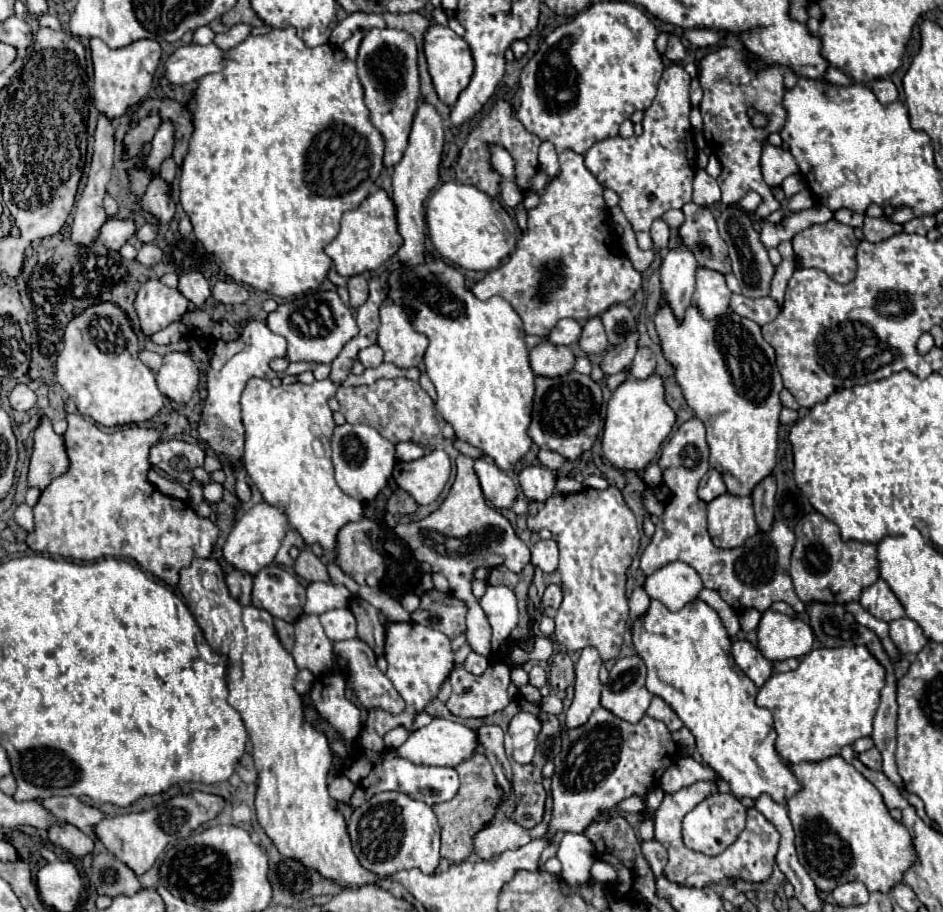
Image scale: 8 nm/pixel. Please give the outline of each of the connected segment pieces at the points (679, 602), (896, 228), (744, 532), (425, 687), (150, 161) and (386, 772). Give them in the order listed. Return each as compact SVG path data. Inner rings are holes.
M681 561L665 565L645 581L647 595L651 599L661 601L669 611L683 609L689 601L693 601L699 595L701 589L703 583L699 581L695 569L683 565Z
M865 217L865 225L863 225L865 239L871 241L871 243L877 243L877 241L881 241L881 239L887 239L887 237L891 237L893 233L899 233L901 229L903 229L901 225L891 223L887 217L879 217L879 219Z
M723 493L711 503L707 503L707 527L715 547L741 547L749 537L759 531L753 515L751 497L741 499Z
M391 623L385 633L385 659L387 659L387 677L397 689L397 693L405 699L407 707L401 715L391 717L391 713L369 713L367 727L373 727L379 735L395 727L405 727L411 731L415 715L423 711L439 693L439 687L453 671L453 651L451 639L435 629L427 629L419 623Z
M165 121L159 125L153 141L151 141L151 153L145 161L145 171L151 171L151 177L159 177L159 167L161 163L171 157L171 151L173 151L173 131L175 127L171 125L171 121Z
M389 751L383 759L383 763L375 765L373 771L361 781L357 783L357 791L351 797L351 807L359 807L363 803L367 803L373 795L383 793L383 791L397 791L397 793L405 793L415 801L423 801L427 805L437 805L443 801L449 801L455 797L459 789L459 777L455 773L453 767L429 767L429 765L415 765L407 759L397 757L395 751Z

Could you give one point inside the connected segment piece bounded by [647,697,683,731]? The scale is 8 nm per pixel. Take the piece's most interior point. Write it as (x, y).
(659, 709)

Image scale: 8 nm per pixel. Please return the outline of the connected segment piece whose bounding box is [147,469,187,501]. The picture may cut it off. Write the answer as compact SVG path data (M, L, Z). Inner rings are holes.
M153 469L149 471L147 479L149 479L151 485L155 485L155 489L157 489L159 493L163 493L163 495L167 495L167 497L173 497L173 499L181 499L181 501L187 499L187 489L185 489L183 485L173 483L173 481L169 481L169 479L163 479L163 477L157 475Z

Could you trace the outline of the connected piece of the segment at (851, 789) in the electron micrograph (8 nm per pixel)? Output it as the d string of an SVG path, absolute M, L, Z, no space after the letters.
M839 755L819 763L791 765L791 771L801 783L801 791L787 801L787 811L795 827L799 863L815 881L817 889L833 891L837 885L849 881L863 881L869 893L873 891L889 893L895 885L899 885L903 881L905 871L917 863L917 853L907 827L889 815L875 785L871 785L853 765L843 761Z

